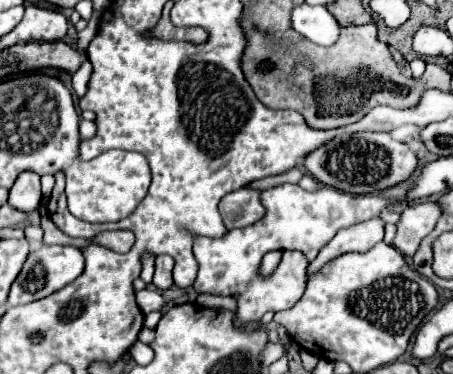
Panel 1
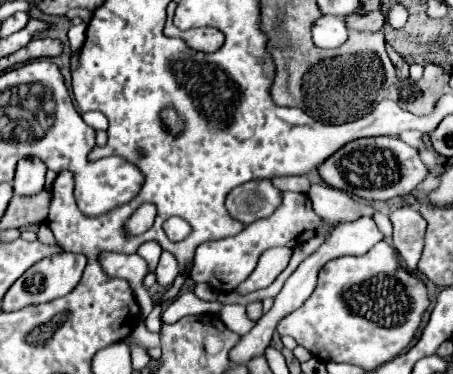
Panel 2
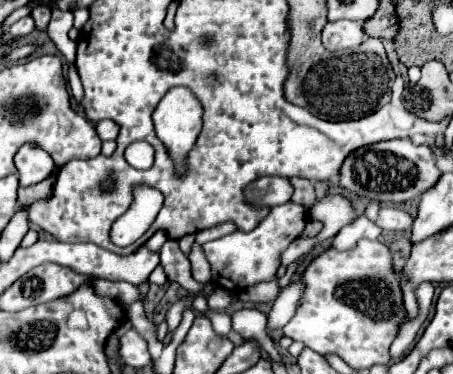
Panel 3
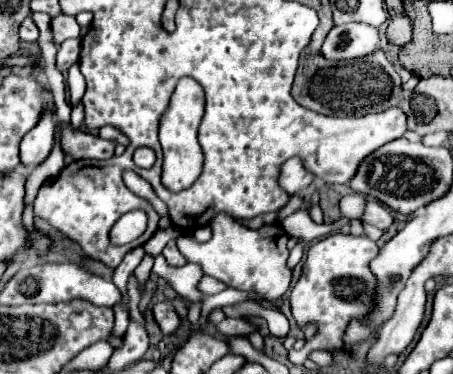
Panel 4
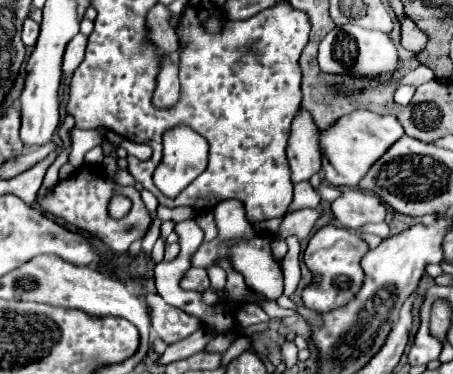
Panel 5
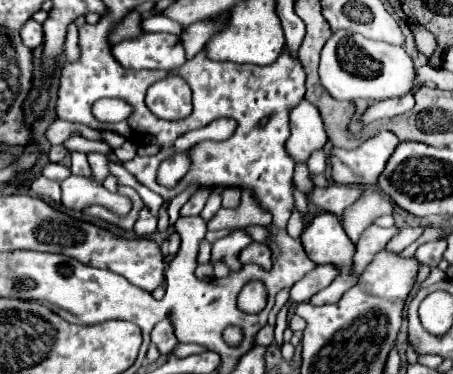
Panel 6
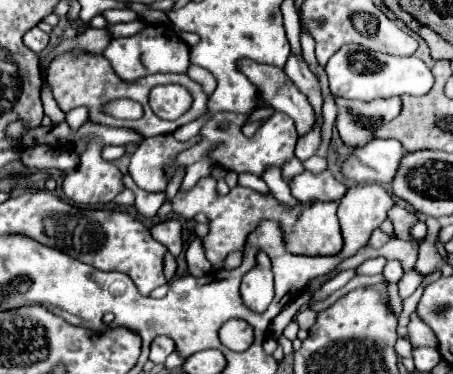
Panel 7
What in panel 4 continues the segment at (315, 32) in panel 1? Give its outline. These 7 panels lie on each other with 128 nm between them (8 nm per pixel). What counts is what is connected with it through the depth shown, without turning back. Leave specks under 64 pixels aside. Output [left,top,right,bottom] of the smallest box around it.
[322,24,380,60]

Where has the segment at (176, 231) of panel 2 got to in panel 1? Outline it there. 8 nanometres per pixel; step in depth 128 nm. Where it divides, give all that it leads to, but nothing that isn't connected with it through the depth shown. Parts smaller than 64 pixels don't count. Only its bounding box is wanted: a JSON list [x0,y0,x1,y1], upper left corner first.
[193,184,390,322]

